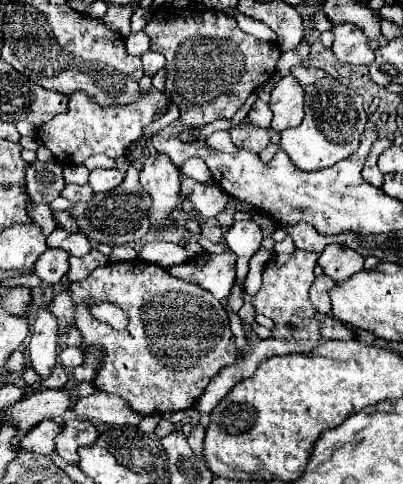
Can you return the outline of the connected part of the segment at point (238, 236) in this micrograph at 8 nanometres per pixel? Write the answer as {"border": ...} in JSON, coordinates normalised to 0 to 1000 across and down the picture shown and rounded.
{"border":[[[593,455],[558,483],[563,508],[588,525],[588,583],[603,587],[613,574],[613,541],[628,521],[643,517],[653,479],[633,455]]]}

